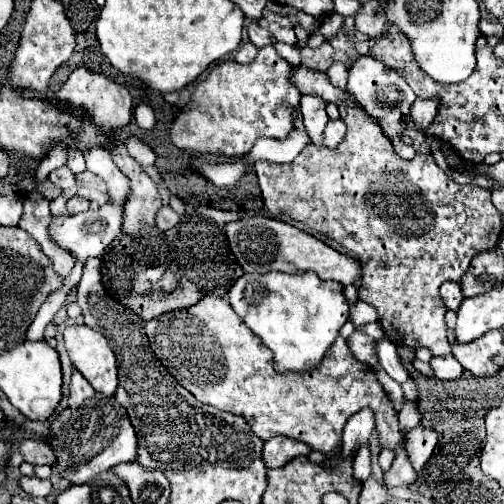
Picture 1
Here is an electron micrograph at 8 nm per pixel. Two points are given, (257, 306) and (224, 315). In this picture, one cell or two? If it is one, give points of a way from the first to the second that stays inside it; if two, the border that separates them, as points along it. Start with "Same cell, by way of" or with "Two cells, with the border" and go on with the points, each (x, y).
Two cells, with the border (226, 298), (229, 300), (234, 312), (245, 322), (245, 325), (248, 325), (248, 328), (256, 334), (263, 344), (272, 350), (274, 358)

